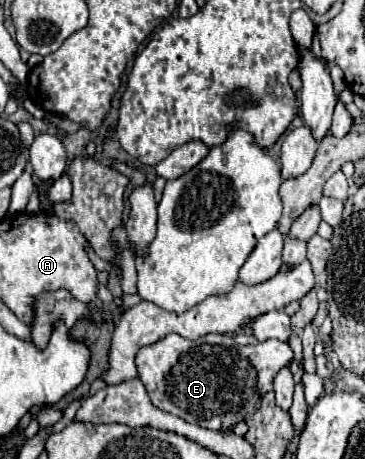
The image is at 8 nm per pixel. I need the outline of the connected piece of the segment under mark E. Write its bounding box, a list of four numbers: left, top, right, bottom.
[135,334,293,430]

